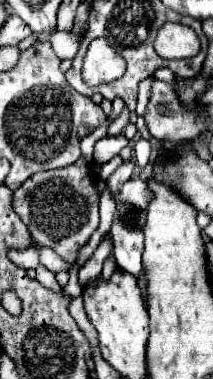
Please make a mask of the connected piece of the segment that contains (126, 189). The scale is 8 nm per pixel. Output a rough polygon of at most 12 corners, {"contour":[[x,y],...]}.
{"contour":[[126,181],[114,197],[146,209],[152,193],[146,181]]}

